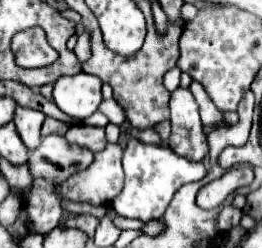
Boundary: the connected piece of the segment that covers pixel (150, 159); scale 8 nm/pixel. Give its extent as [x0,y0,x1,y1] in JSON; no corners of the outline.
[112,138,206,222]

